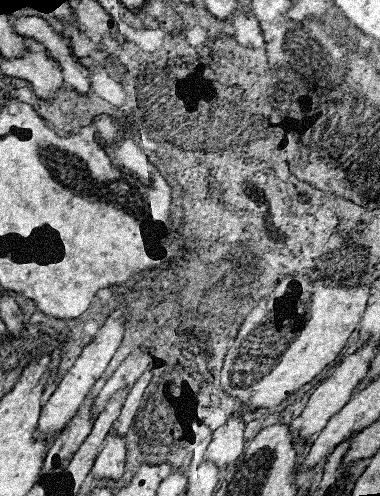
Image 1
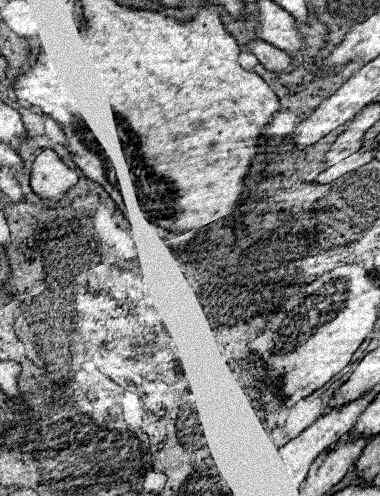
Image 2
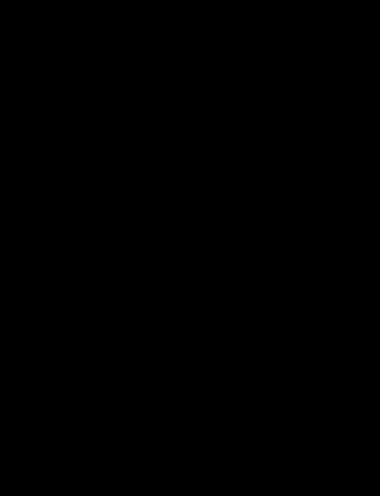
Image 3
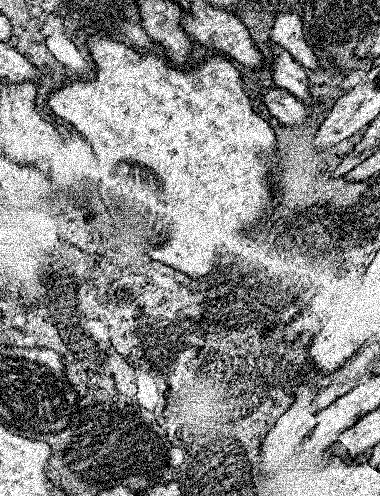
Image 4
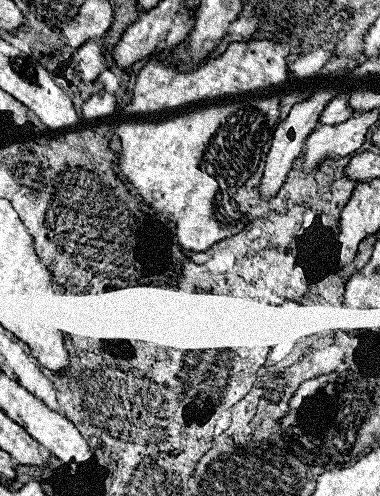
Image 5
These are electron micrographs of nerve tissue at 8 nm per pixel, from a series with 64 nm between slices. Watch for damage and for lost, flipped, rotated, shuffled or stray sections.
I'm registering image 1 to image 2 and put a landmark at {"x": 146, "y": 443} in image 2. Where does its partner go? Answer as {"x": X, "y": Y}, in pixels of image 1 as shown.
{"x": 366, "y": 205}

